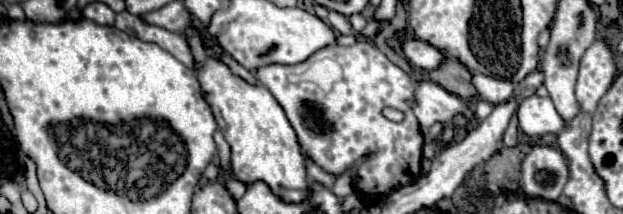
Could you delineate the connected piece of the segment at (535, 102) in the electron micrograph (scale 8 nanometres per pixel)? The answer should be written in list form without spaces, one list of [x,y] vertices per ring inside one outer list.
[[[532,95],[522,101],[518,109],[518,121],[524,135],[546,135],[546,133],[560,133],[564,119],[556,111],[550,97]]]

